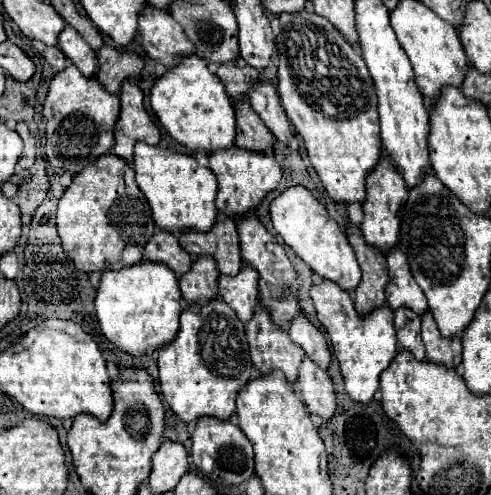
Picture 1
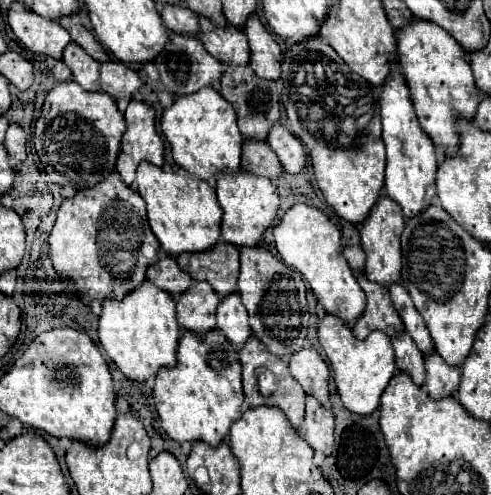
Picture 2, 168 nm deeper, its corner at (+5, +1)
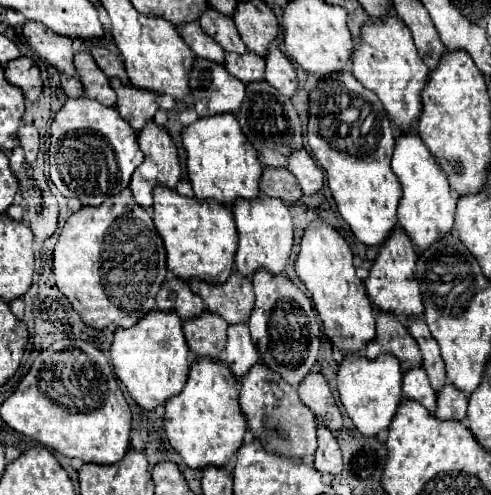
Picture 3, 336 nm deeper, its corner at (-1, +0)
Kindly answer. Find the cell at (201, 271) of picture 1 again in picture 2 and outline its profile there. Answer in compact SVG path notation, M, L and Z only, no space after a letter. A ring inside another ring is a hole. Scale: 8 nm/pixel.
M194 281L186 293L176 297L176 319L186 331L206 333L216 327L214 315L218 303L220 297L210 289L210 283Z

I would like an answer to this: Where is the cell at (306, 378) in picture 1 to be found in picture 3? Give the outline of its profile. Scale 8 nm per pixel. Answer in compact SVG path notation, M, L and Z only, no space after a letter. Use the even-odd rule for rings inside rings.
M318 420L318 450L314 454L314 468L322 474L342 472L342 454L338 440L322 420Z

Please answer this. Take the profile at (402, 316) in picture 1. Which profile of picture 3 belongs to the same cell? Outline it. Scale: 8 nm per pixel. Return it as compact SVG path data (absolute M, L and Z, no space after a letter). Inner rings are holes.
M414 366L414 368L408 368L404 372L402 392L410 400L416 400L416 402L424 404L434 414L434 408L436 408L436 392L432 390L432 384L428 380L428 374L424 372L422 366Z

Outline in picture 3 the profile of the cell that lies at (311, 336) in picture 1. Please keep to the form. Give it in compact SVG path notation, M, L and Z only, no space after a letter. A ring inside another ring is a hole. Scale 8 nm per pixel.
M312 370L298 386L298 394L308 404L318 420L324 420L332 432L342 428L342 414L334 402L334 396L328 388L328 382L322 372Z

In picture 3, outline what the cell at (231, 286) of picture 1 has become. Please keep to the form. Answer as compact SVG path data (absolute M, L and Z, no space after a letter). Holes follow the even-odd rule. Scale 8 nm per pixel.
M248 324L228 326L228 344L224 348L224 360L228 366L232 366L232 372L236 376L242 376L252 364L258 362L258 352L252 342Z

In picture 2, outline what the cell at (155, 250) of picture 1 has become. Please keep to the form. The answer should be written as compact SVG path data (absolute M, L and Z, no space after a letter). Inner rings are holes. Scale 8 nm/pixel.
M166 255L166 257L160 257L158 263L148 269L146 279L152 281L158 289L162 289L162 291L166 291L166 293L170 293L170 295L174 295L174 297L186 293L188 287L192 285L190 275L186 275L186 273L178 267L176 259L172 259L172 257L168 257L168 255Z

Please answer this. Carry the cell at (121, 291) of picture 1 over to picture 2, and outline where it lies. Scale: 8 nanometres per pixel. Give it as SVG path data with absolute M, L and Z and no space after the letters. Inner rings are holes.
M144 281L136 291L128 293L122 301L106 299L100 315L100 343L106 355L114 361L120 373L130 379L144 383L154 377L162 367L176 365L176 349L180 341L180 327L176 321L176 303L170 293L160 291L154 283Z

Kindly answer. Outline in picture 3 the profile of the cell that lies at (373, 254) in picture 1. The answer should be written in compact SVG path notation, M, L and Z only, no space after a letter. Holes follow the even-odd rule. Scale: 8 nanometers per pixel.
M374 308L374 312L376 312L376 338L366 344L364 348L366 352L362 354L366 358L376 358L384 352L390 352L402 362L404 370L422 364L418 344L410 336L406 326L398 320L398 316L380 308Z

